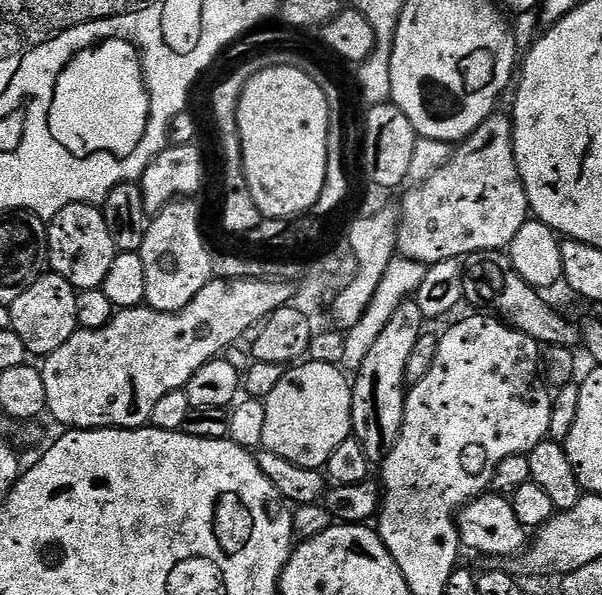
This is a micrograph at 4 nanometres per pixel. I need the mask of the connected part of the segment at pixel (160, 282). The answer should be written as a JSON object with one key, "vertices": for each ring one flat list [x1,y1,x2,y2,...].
{"vertices":[[174,201,152,216,140,249,147,276,145,303,157,311,181,311,214,279,214,256,209,256,205,235,201,232,201,215,193,201]]}

